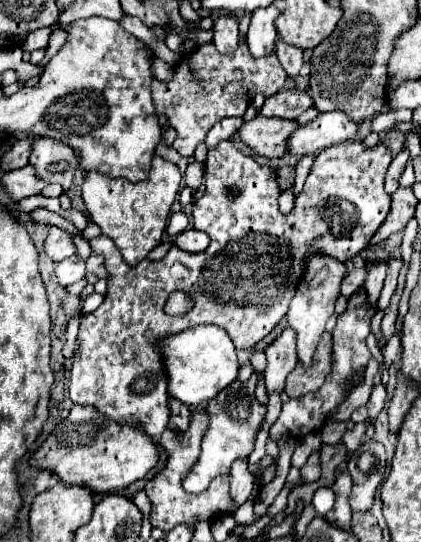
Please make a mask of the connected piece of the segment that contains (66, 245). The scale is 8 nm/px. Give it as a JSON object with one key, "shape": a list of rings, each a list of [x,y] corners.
{"shape":[[[51,227],[49,237],[45,241],[45,251],[53,261],[59,263],[61,259],[71,257],[77,249],[75,249],[75,243],[67,231],[63,231],[59,227]]]}

